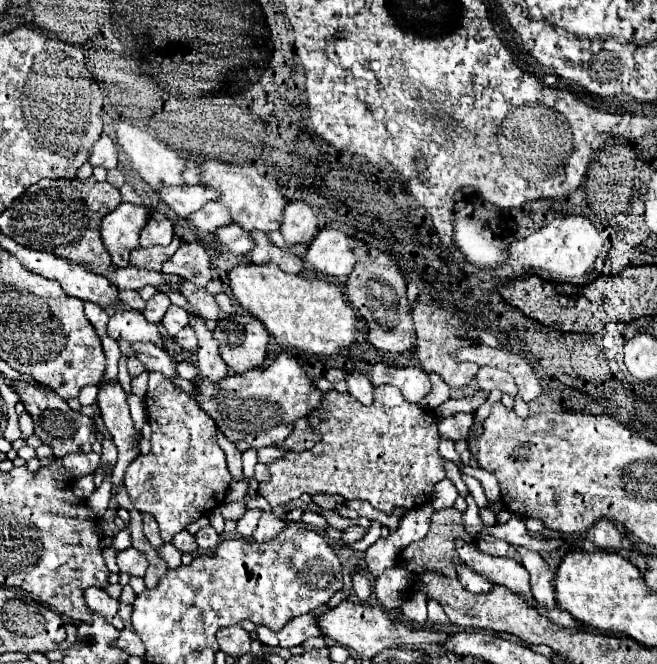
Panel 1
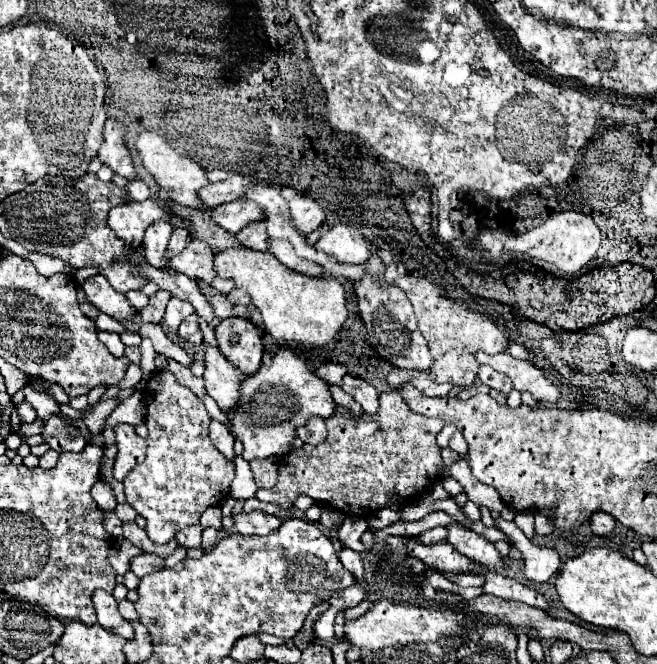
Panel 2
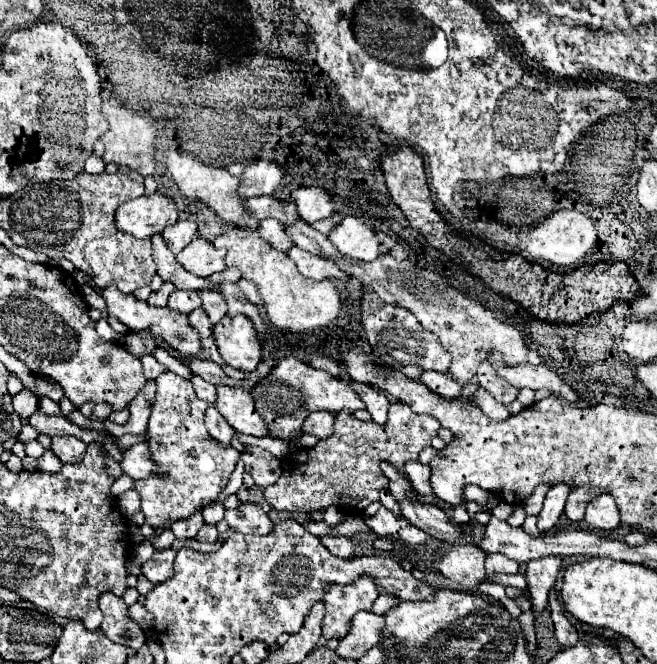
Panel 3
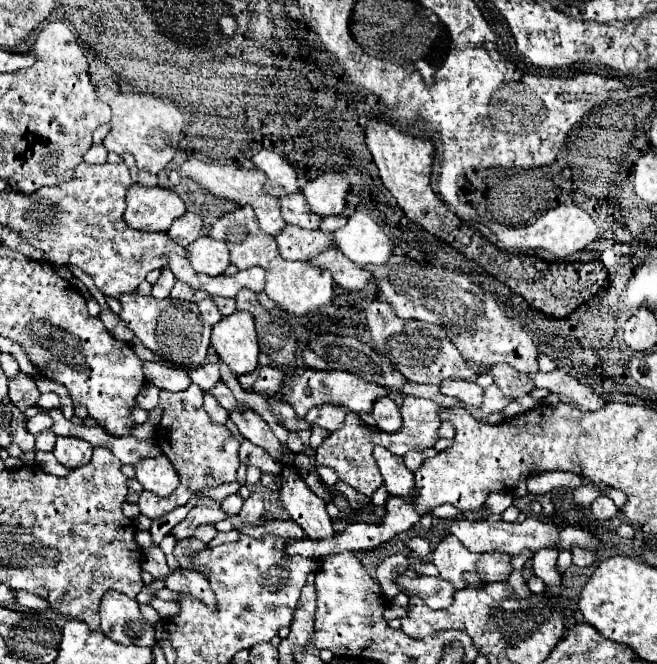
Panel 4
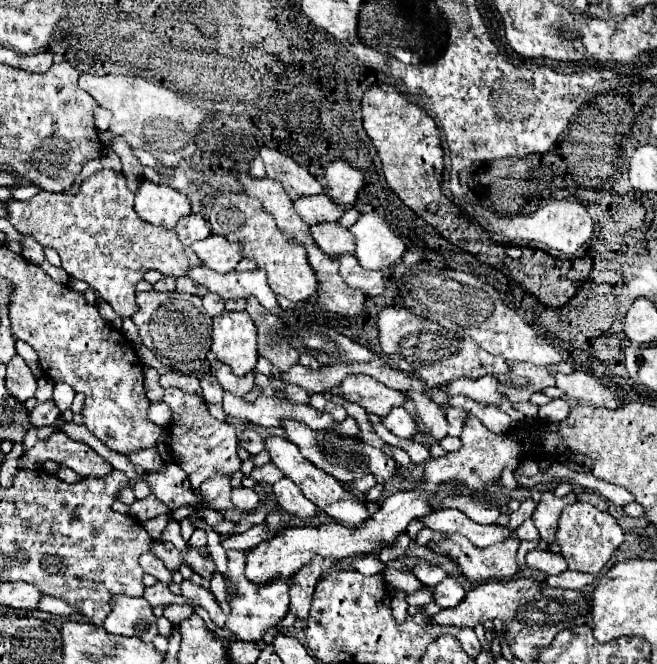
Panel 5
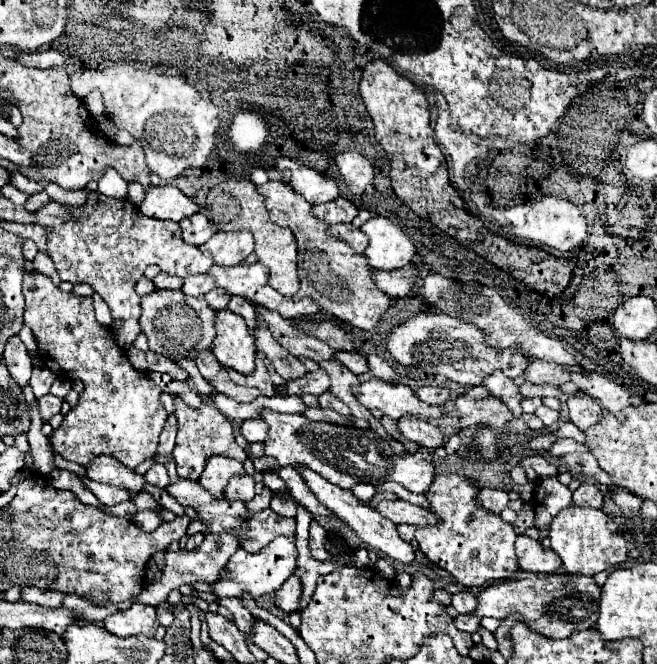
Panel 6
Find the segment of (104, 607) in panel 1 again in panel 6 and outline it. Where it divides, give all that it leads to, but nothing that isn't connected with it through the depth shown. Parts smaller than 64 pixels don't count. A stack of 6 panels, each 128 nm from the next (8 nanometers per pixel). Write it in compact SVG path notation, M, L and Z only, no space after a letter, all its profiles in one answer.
M132 604L124 612L116 612L104 620L104 628L114 636L154 636L160 622L156 618L156 612L152 606L146 604Z

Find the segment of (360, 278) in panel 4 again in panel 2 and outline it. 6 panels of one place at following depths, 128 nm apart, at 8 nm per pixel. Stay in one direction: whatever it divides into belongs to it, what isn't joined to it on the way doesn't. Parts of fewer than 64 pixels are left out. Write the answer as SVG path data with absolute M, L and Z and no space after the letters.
M270 240L270 250L276 254L276 258L286 264L288 268L296 270L296 272L302 272L306 276L320 276L322 274L322 266L316 264L316 262L310 262L310 260L304 260L300 258L292 244L288 240Z

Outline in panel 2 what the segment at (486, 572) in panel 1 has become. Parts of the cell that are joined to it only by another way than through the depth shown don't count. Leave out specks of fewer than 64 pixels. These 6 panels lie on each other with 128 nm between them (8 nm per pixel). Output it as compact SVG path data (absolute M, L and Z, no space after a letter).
M448 524L448 536L446 540L464 556L488 566L488 568L494 568L494 570L504 570L504 562L498 554L498 550L494 548L492 542L488 542L484 536L472 532L470 528L464 528L460 524Z

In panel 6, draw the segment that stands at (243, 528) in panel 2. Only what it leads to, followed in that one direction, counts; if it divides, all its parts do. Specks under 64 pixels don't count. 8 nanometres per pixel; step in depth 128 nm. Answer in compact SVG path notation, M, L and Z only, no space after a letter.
M244 474L244 476L232 476L232 480L228 480L226 488L224 488L224 494L228 498L238 498L238 500L246 500L250 502L254 498L254 478Z

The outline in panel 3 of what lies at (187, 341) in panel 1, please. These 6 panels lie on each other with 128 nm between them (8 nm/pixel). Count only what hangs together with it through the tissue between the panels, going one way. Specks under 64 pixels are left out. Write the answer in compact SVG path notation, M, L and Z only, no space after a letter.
M198 308L196 312L190 314L190 326L196 330L200 330L200 336L206 338L206 336L212 336L212 330L214 330L214 324L210 322L210 318L206 316L206 312L202 308Z

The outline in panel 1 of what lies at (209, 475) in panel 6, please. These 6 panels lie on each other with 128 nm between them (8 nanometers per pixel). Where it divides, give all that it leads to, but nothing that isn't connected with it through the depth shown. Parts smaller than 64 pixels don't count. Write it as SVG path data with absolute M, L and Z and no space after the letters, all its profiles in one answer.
M188 530L184 532L178 532L172 540L172 544L180 550L180 552L198 552L198 544L196 544L196 538L194 534L190 534Z

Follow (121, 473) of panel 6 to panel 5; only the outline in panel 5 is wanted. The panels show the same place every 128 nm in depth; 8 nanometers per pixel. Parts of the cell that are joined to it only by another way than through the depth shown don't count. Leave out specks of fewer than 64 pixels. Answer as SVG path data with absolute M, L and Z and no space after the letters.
M54 432L46 440L38 440L22 458L18 460L20 469L42 468L46 460L60 462L82 476L108 476L112 464L98 456L90 446L68 438L64 432Z

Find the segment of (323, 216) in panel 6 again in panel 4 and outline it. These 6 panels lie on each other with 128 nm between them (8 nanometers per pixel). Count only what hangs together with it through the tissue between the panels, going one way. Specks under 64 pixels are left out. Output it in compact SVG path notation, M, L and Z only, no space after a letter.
M302 192L280 198L280 204L282 204L282 216L288 224L294 224L300 228L310 228L310 230L320 228L322 216L316 216L312 210L306 208Z

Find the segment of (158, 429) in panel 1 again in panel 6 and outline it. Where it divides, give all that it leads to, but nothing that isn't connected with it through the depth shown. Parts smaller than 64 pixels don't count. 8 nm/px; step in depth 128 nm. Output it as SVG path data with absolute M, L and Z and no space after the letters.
M174 396L174 404L176 404L174 416L178 418L178 436L176 436L176 446L174 446L174 460L176 460L176 470L178 470L180 478L188 478L188 480L196 482L202 474L206 458L214 456L214 454L222 454L222 456L234 458L238 462L244 462L248 458L244 448L234 442L232 424L212 404L202 404L200 408L190 408L178 396Z

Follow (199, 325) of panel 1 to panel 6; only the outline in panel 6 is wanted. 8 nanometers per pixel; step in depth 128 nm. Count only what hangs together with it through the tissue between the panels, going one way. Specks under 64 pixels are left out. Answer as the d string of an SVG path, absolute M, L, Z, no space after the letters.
M294 466L294 468L300 472L300 476L302 476L304 482L308 484L308 488L314 492L314 496L316 496L324 506L328 506L342 522L346 522L348 526L352 526L352 528L356 530L356 534L358 534L372 550L382 552L382 554L386 554L386 556L390 556L390 558L394 558L394 560L398 560L398 562L402 562L402 564L414 562L414 548L398 536L396 526L394 526L388 518L384 518L384 516L380 516L376 510L366 508L364 504L360 504L358 498L352 494L352 490L342 490L340 486L330 484L326 478L322 478L318 472L314 472L314 470L306 468L306 466Z

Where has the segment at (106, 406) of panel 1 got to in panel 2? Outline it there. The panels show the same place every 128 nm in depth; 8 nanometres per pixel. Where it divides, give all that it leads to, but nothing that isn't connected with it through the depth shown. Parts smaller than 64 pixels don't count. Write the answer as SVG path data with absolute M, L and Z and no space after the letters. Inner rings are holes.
M118 424L116 426L116 466L114 466L114 478L124 480L124 476L136 468L136 464L144 462L146 456L146 440L140 438L130 424ZM106 512L106 530L118 540L122 538L122 522L118 518L112 518L112 512Z

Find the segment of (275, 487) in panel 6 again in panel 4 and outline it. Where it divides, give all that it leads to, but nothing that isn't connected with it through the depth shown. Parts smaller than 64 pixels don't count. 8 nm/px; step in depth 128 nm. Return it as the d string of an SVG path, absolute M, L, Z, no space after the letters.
M292 466L282 472L280 502L308 538L332 538L334 530L332 520L326 514L326 502L308 490L306 482Z

